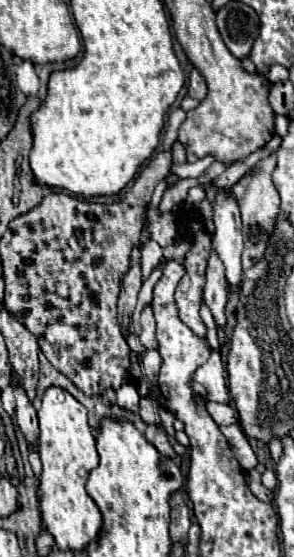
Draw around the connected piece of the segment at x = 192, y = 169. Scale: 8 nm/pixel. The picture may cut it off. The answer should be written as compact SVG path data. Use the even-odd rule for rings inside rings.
M207 155L205 159L199 159L197 163L187 163L181 167L171 167L171 173L177 173L181 179L185 177L201 177L205 173L205 169L209 169L209 165L215 163L213 155Z

